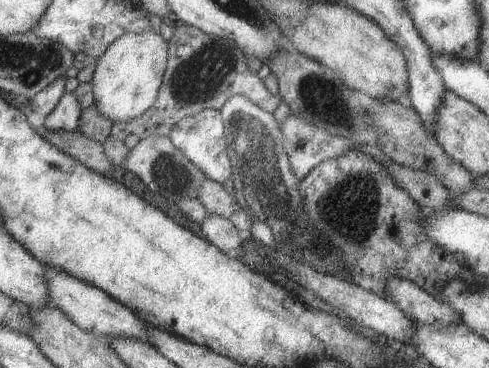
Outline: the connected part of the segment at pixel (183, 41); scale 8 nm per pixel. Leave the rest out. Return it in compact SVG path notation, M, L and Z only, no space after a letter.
M175 24L173 36L169 40L169 60L157 100L139 118L113 124L111 136L119 142L125 142L129 134L137 136L139 140L145 140L149 136L169 136L171 128L179 120L195 116L201 110L221 110L223 104L237 94L247 96L269 114L273 114L275 108L281 104L281 96L273 96L265 88L265 82L261 82L257 74L247 68L247 56L243 54L243 50L237 48L237 44L219 36L205 34L203 30L193 26Z

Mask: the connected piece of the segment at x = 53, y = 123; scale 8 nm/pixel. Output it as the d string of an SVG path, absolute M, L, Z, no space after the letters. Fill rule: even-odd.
M65 92L53 112L45 118L43 128L51 132L77 132L79 130L79 120L81 120L81 104L77 102L73 92Z

